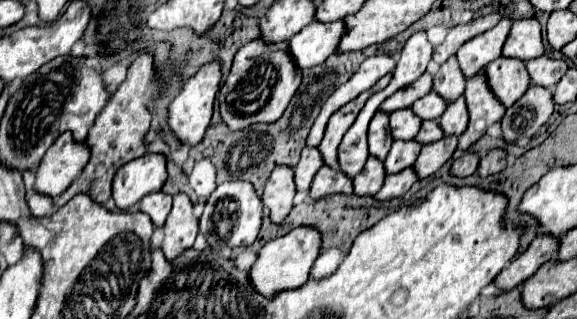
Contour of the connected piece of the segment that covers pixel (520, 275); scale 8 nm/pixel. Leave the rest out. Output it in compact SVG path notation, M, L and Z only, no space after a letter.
M536 236L524 254L514 258L508 268L504 268L496 278L496 294L508 292L508 288L520 286L524 280L528 280L544 262L554 260L558 252L558 240L554 236Z

